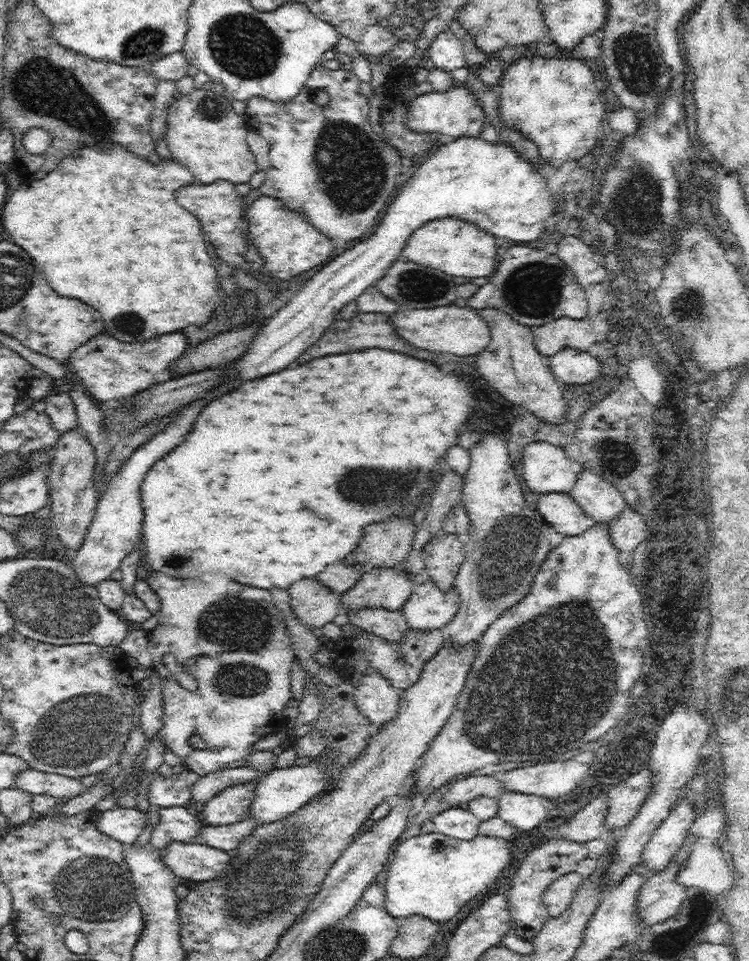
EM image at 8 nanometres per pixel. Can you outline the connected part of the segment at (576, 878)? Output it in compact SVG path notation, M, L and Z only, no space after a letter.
M575 870L568 874L560 875L544 891L543 901L547 906L550 918L560 916L570 906L580 884L583 882L583 876L580 876Z

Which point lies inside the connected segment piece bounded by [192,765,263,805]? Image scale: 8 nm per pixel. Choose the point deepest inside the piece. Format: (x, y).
(211, 784)

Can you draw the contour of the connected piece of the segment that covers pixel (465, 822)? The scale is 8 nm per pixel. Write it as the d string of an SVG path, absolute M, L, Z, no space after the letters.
M461 807L448 808L439 811L430 818L435 824L435 830L457 839L468 840L478 836L481 820L469 809Z

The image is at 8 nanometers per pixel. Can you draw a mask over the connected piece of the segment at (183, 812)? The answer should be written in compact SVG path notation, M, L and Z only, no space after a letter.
M184 806L158 807L160 822L152 831L150 845L163 852L172 841L187 843L199 834L203 824Z

